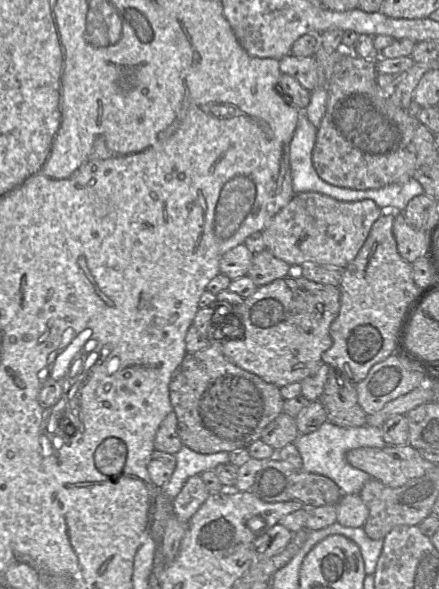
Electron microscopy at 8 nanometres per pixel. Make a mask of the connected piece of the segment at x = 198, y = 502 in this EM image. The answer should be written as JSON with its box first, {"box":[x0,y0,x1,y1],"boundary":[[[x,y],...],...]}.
{"box":[172,476,210,525],"boundary":[[[191,476],[173,499],[172,512],[181,523],[186,525],[209,495],[210,492],[200,476]]]}

